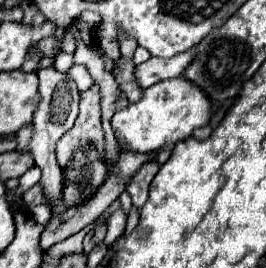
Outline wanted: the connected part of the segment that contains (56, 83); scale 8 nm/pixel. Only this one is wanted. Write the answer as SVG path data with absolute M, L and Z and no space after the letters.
M55 66L37 70L37 76L39 76L41 102L37 104L37 110L33 114L35 134L33 134L33 140L31 140L31 156L35 160L35 166L41 168L41 172L43 172L43 176L39 180L39 186L45 192L47 204L49 204L53 216L61 216L67 210L67 206L63 202L63 174L61 174L61 168L59 168L57 158L55 158L55 144L73 126L73 122L77 118L79 90L77 90L77 84L67 74L59 72Z

